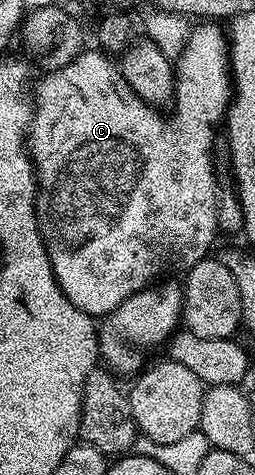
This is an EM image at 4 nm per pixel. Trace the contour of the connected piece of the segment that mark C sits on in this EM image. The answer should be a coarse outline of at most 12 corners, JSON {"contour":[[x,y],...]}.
{"contour":[[216,21],[169,122],[108,53],[35,86],[59,288],[107,316],[217,238]]}

